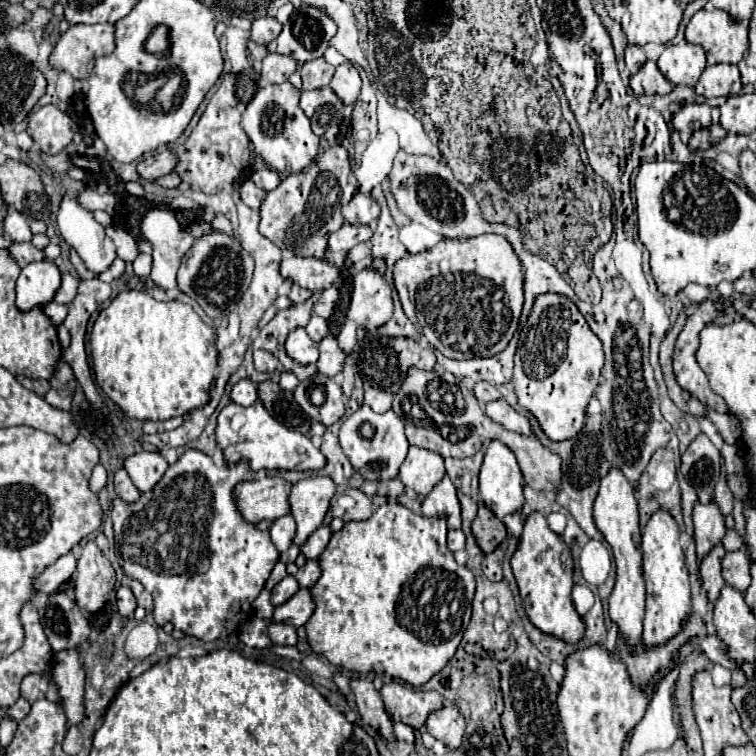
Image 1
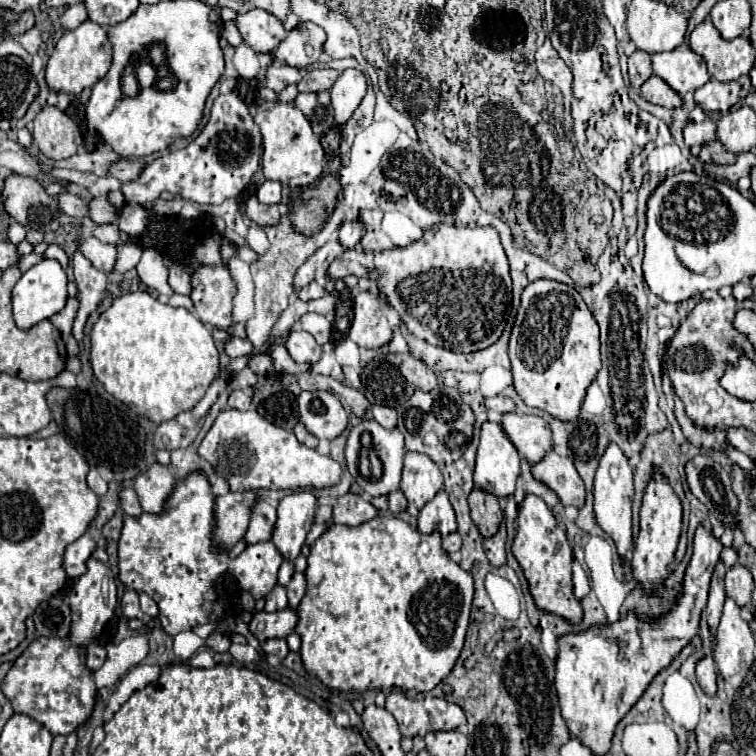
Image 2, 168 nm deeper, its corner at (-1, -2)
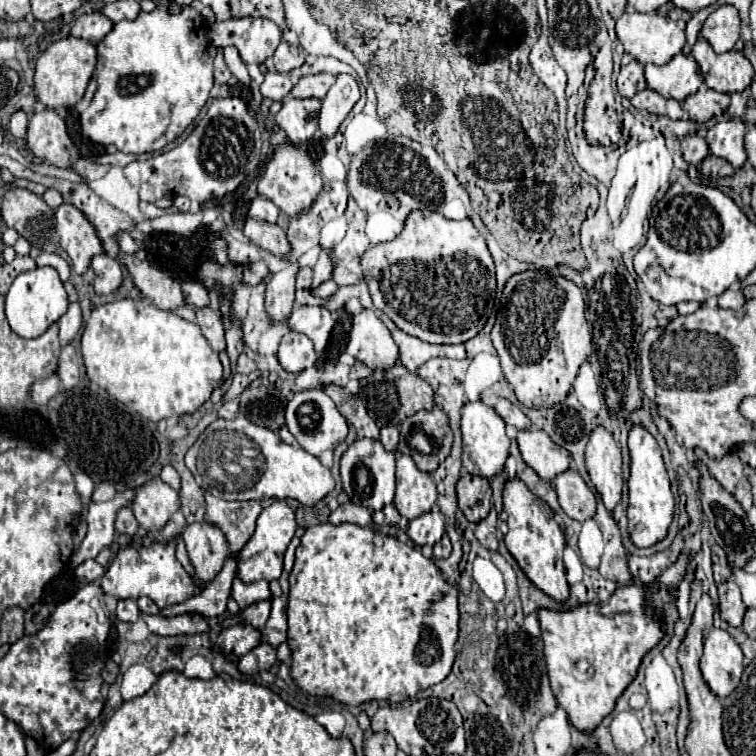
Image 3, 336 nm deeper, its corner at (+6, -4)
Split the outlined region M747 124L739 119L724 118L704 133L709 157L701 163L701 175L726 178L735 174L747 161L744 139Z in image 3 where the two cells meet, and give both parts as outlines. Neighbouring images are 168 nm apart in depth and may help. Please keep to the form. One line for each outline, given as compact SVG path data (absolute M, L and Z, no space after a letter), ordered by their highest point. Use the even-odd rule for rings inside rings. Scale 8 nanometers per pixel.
M724 118L704 133L709 154L725 159L734 170L747 161L744 139L747 124L739 119Z
M709 154L709 157L704 159L704 162L701 163L701 175L708 178L726 178L735 174L734 167L730 166L730 163L727 163L725 159L715 157L715 155Z

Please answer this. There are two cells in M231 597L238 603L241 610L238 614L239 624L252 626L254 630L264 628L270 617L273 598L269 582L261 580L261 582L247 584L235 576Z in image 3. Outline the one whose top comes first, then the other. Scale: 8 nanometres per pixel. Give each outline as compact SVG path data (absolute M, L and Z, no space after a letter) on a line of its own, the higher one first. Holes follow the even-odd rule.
M235 576L231 597L238 603L240 610L243 610L253 605L253 603L271 601L273 595L269 589L269 582L266 582L266 580L247 584Z
M271 601L253 603L247 609L241 610L238 614L239 624L254 627L254 630L261 630L268 622L271 612Z

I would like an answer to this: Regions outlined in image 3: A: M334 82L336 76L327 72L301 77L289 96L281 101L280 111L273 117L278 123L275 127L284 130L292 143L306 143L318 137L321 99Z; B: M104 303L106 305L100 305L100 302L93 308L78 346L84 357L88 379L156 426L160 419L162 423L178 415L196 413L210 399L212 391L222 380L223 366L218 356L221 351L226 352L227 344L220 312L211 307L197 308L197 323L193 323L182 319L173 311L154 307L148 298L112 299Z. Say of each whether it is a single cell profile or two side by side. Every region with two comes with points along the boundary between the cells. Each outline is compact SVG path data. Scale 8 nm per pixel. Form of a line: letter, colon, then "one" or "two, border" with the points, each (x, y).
A: two, border (289, 96), (296, 98), (314, 97), (320, 100)
B: two, border (197, 323), (201, 334), (218, 353)

